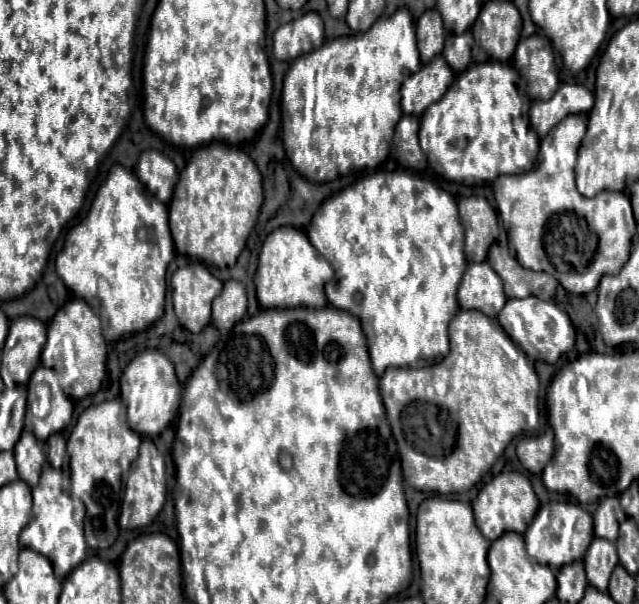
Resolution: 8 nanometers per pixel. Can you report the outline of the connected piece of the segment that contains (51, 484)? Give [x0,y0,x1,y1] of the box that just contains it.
[20,465,86,581]

